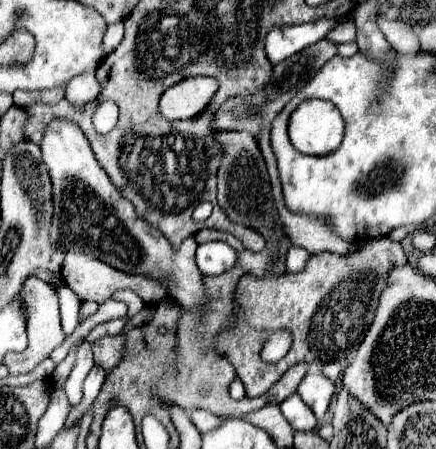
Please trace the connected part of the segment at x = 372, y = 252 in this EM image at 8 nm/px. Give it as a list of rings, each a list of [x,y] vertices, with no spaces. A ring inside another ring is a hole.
[[[379,237],[379,239],[369,241],[363,249],[359,249],[353,255],[335,255],[335,253],[311,255],[305,269],[299,273],[285,273],[285,275],[279,275],[277,279],[249,279],[249,275],[245,275],[245,279],[241,279],[241,291],[237,291],[237,295],[241,295],[241,313],[243,315],[237,315],[237,319],[241,319],[241,327],[237,327],[237,331],[221,331],[221,335],[217,335],[217,339],[213,339],[213,347],[217,347],[217,351],[221,351],[221,355],[225,355],[225,359],[229,359],[229,363],[233,363],[237,377],[245,385],[247,397],[259,397],[275,381],[279,381],[279,377],[293,363],[299,363],[299,361],[313,363],[313,361],[321,361],[321,359],[323,359],[323,363],[327,363],[327,361],[333,361],[341,351],[357,347],[373,321],[377,299],[385,287],[389,271],[395,265],[403,265],[403,263],[407,263],[407,257],[403,253],[401,243],[391,241],[389,237]],[[275,329],[291,331],[293,345],[279,363],[269,365],[269,363],[261,361],[259,351],[261,351],[261,345]]]

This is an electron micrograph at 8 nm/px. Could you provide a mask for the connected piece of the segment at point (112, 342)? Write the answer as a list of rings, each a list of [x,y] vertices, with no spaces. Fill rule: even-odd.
[[[123,335],[117,337],[101,337],[95,341],[96,354],[94,354],[95,364],[108,371],[119,363],[121,357],[121,347],[123,347]]]

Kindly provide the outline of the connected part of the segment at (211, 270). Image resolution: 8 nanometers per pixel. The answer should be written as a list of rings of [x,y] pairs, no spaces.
[[[223,241],[201,243],[195,253],[197,267],[203,275],[221,275],[233,269],[237,265],[237,259],[239,259],[239,253]]]

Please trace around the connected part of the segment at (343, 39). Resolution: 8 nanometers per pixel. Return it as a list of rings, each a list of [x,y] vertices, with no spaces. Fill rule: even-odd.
[[[353,21],[339,23],[331,31],[331,35],[327,37],[327,41],[333,41],[333,43],[349,43],[349,41],[355,41],[355,23]]]

